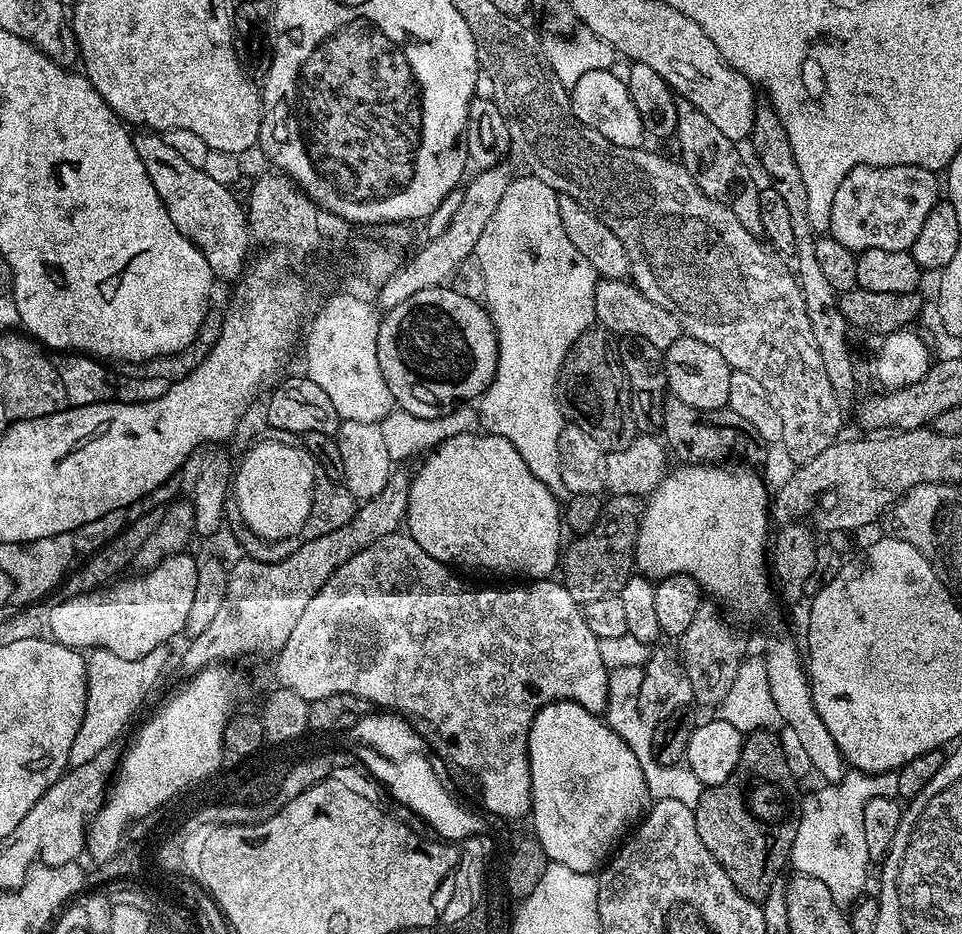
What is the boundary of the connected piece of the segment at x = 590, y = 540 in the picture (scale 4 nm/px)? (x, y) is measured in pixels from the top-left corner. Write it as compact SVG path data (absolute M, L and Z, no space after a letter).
M609 495L604 500L598 522L594 522L594 530L576 536L573 544L563 549L562 583L576 604L582 606L586 602L595 602L597 598L617 595L620 587L634 574L641 515L642 504L637 497Z

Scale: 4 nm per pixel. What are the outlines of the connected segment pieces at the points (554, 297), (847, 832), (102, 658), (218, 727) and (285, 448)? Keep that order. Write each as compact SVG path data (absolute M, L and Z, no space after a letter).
M531 174L517 175L506 186L498 210L490 214L474 260L480 263L480 276L484 279L482 303L488 309L488 316L496 331L500 344L496 374L490 386L479 397L480 424L489 436L501 436L510 441L522 454L522 462L530 466L534 478L553 490L562 485L560 469L560 435L566 423L560 403L556 400L556 383L568 351L578 342L580 335L593 327L596 320L594 290L598 279L594 266L570 242L558 218L558 194L542 178Z
M845 771L842 779L831 786L824 786L821 792L812 792L808 797L799 801L800 821L798 830L794 834L791 867L796 867L799 875L813 876L830 889L834 902L841 906L855 905L856 901L865 895L864 887L868 884L868 867L870 861L866 850L866 830L862 830L862 814L866 810L866 802L870 802L872 796L887 796L895 793L898 786L896 772L857 772Z
M167 647L155 648L137 660L118 658L118 654L110 654L105 648L93 648L87 653L88 661L88 694L86 696L86 714L82 718L82 726L78 730L78 738L74 738L74 746L70 750L70 761L73 765L85 764L92 757L99 754L103 748L115 745L116 739L124 732L128 719L140 708L140 703L152 692L152 687L160 680L164 667L168 664Z
M213 666L203 668L201 672L191 677L189 684L184 684L164 704L164 709L158 713L154 720L147 724L139 734L132 748L122 752L122 759L118 764L118 775L111 785L118 800L107 801L103 808L93 817L86 837L86 848L98 854L107 854L116 844L116 831L124 825L124 819L130 818L130 813L152 810L154 805L161 804L163 796L170 796L175 788L181 788L188 780L200 778L204 772L211 771L214 762L220 757L220 737L224 735L228 725L228 710L230 700L234 696L230 687L230 672L227 667Z
M264 440L235 465L226 512L240 512L240 524L256 536L256 544L264 544L264 552L272 552L276 544L288 544L288 540L296 540L301 548L311 541L304 536L304 528L308 528L312 508L316 508L316 484L327 476L326 470L299 443Z

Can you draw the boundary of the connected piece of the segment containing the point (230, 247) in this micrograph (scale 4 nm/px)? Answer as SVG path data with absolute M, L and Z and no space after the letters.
M151 130L137 133L130 140L136 151L136 160L142 162L144 175L154 182L154 190L158 190L158 198L162 198L170 222L174 222L174 226L178 226L178 230L203 254L217 281L239 281L246 271L244 259L250 245L245 205L236 201L229 185L214 182L210 174L198 166L190 166L190 162L185 162L173 148L166 146L161 133Z

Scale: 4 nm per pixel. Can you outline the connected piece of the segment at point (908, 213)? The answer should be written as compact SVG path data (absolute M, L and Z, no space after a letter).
M859 164L846 178L842 178L842 186L834 193L834 206L830 210L828 227L830 234L842 246L852 249L859 254L867 248L878 250L898 250L907 252L911 249L914 238L922 231L922 222L926 222L926 214L930 214L932 207L942 196L942 184L936 181L937 173L931 168L922 166L906 166L905 164L891 164L878 167L876 164Z

